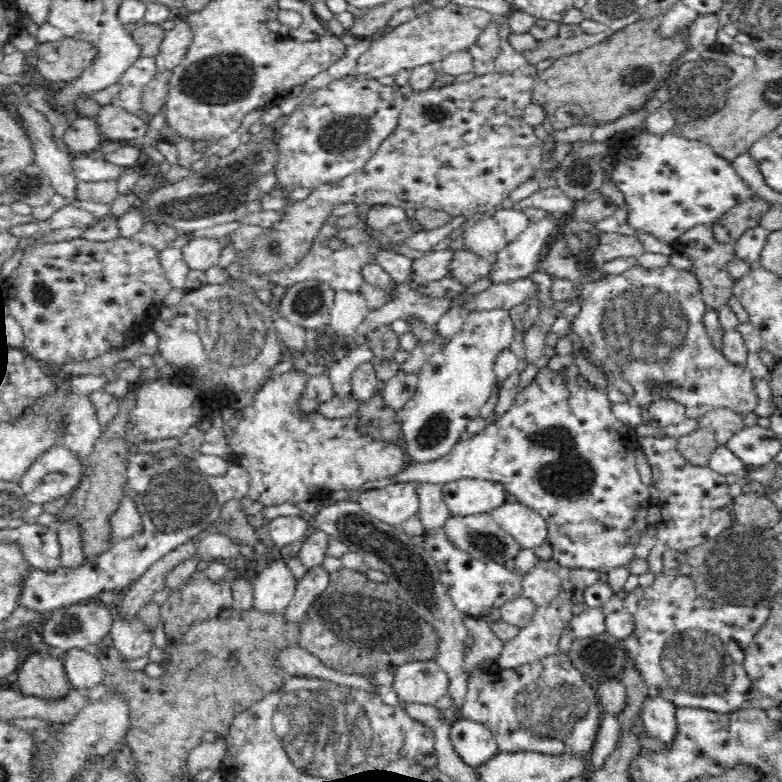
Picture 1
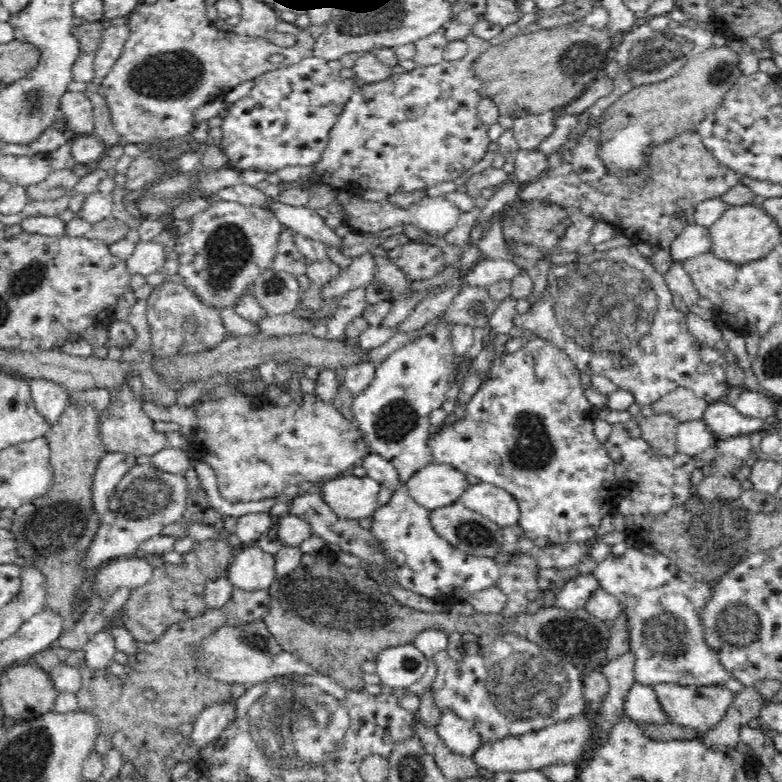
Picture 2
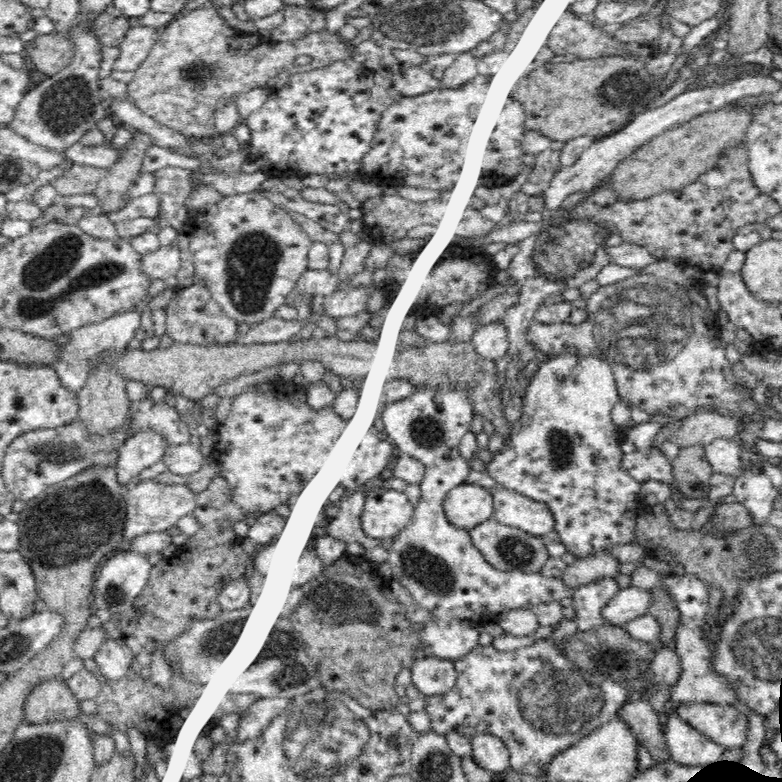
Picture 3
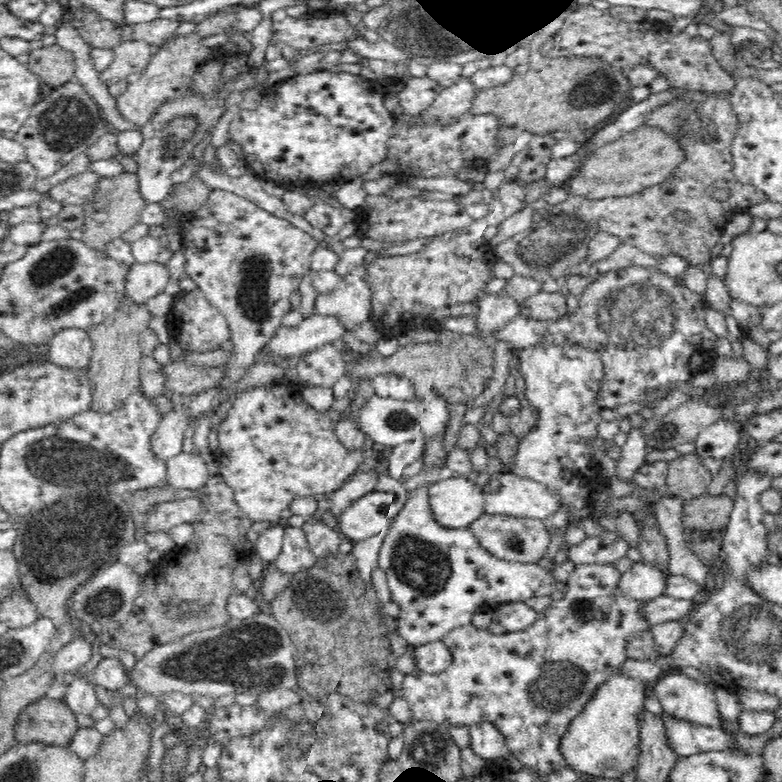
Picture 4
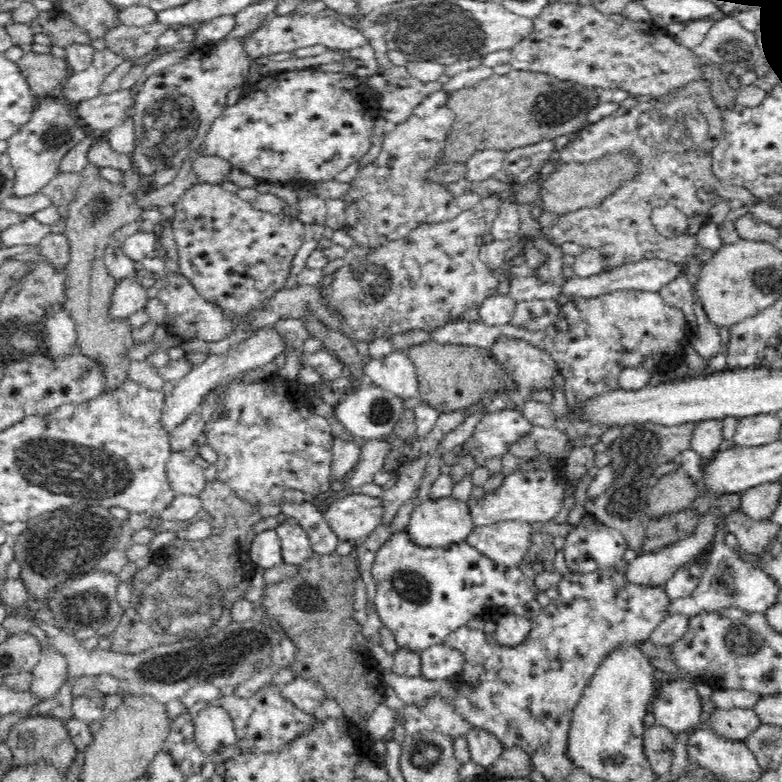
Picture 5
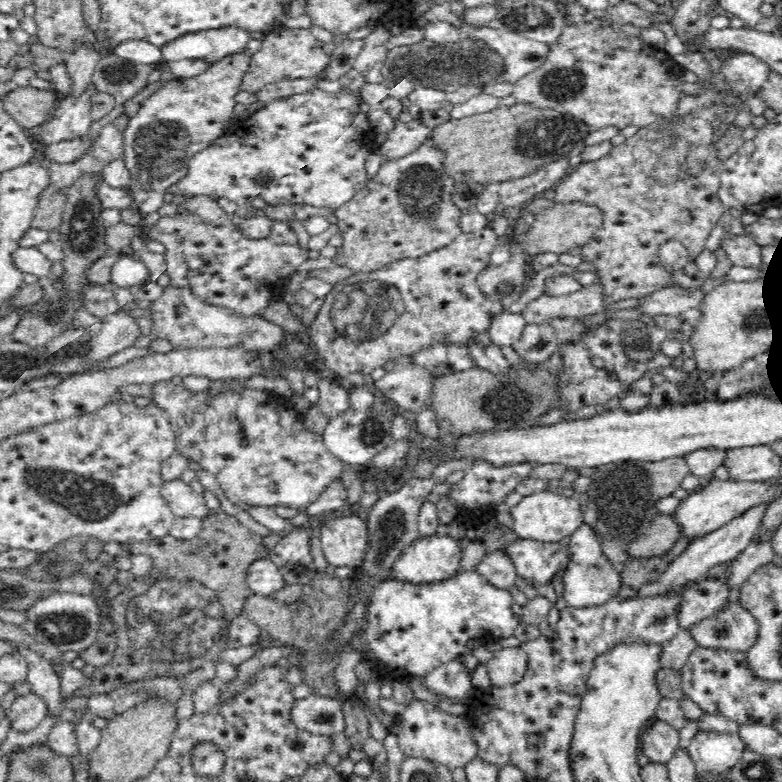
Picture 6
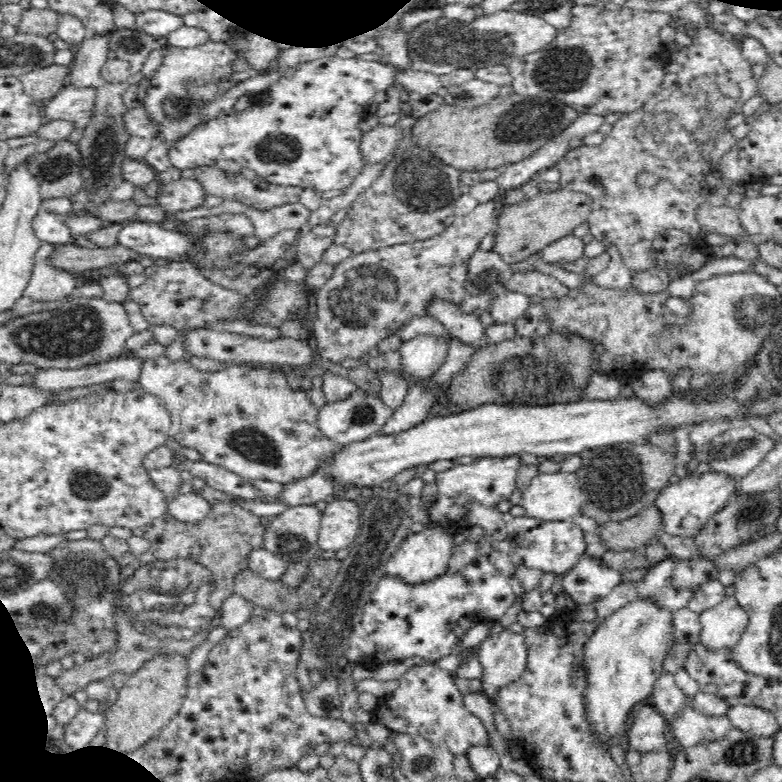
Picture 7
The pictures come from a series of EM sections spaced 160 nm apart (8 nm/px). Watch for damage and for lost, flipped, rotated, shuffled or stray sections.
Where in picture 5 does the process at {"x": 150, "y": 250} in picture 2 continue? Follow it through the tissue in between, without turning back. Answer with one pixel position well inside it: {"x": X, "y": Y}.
{"x": 130, "y": 297}

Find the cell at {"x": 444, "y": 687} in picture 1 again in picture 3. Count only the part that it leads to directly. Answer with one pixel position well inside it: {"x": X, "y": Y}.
{"x": 430, "y": 676}

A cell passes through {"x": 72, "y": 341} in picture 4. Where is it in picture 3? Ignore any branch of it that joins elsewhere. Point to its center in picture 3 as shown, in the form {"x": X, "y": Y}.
{"x": 79, "y": 346}

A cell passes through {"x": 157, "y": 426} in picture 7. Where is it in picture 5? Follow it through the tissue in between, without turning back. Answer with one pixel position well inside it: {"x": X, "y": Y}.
{"x": 113, "y": 452}

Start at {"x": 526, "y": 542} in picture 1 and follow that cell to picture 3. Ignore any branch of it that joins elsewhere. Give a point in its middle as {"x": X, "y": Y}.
{"x": 534, "y": 517}

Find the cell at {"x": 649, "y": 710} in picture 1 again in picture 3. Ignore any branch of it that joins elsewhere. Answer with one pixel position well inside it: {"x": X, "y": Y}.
{"x": 688, "y": 748}

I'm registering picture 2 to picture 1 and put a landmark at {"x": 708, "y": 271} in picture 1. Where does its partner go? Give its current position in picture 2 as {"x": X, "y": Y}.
{"x": 669, "y": 249}

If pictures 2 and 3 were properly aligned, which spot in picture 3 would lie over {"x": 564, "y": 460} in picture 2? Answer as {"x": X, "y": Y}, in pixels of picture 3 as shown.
{"x": 598, "y": 479}

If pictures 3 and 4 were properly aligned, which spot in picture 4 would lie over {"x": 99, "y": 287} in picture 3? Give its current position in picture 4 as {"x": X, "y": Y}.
{"x": 105, "y": 297}

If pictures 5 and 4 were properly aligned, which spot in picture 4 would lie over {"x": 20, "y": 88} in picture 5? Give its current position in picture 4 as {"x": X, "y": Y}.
{"x": 30, "y": 82}

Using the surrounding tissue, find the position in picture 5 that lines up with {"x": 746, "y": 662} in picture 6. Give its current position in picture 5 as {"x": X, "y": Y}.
{"x": 748, "y": 629}

